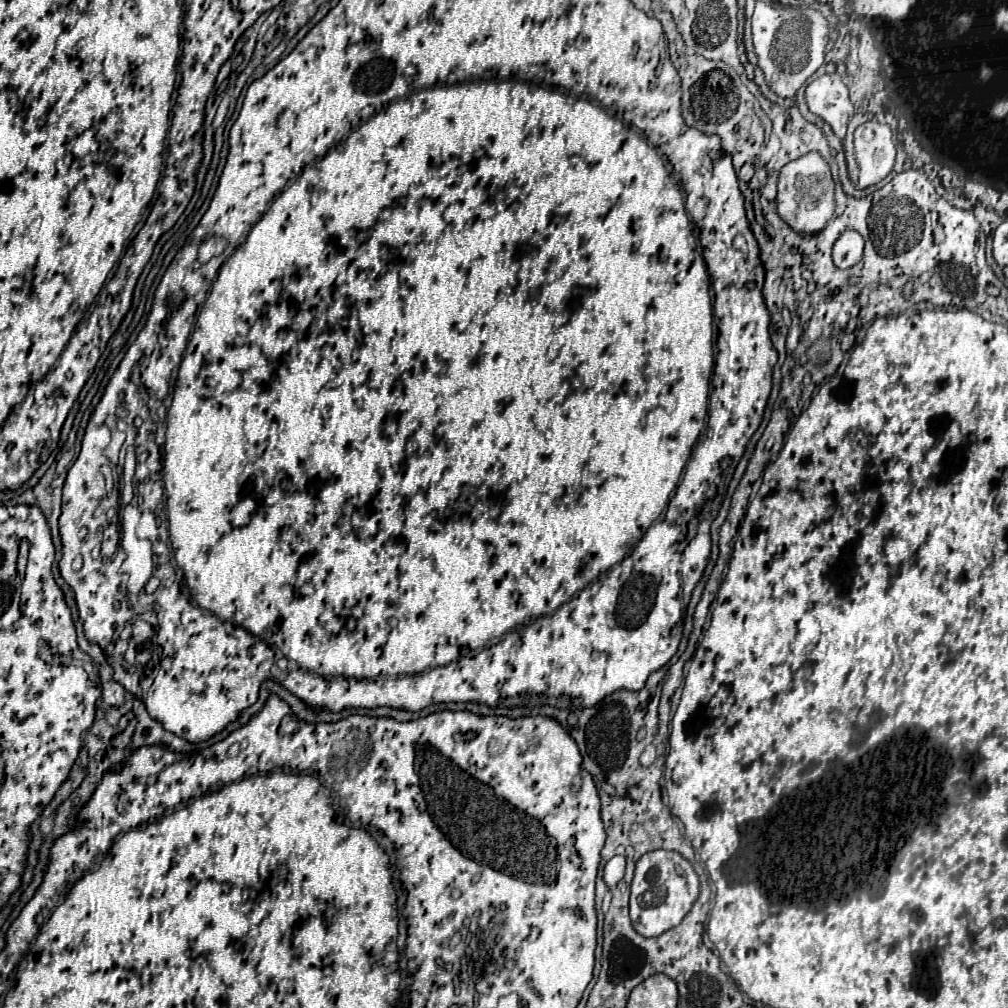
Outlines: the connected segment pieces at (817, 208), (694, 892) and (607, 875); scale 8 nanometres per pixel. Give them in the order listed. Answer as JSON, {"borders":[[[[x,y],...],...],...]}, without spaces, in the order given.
{"borders":[[[[809,152],[799,160],[783,166],[779,174],[779,194],[777,194],[777,214],[799,234],[817,234],[825,228],[835,212],[833,198],[835,182],[831,178],[829,164],[819,152]]],[[[655,850],[649,852],[637,862],[635,878],[631,884],[631,922],[633,928],[645,936],[655,938],[677,924],[687,916],[687,912],[693,908],[693,904],[699,898],[699,876],[693,870],[691,862],[685,860],[677,852],[667,850]]],[[[613,856],[603,870],[603,880],[609,888],[613,888],[625,874],[625,856]]]]}

